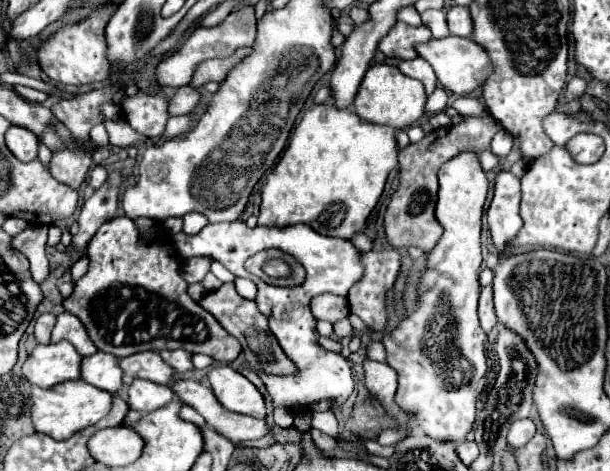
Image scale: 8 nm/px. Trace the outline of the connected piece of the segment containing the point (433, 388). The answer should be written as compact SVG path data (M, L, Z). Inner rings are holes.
M463 151L449 159L439 169L439 199L437 199L437 221L443 227L443 237L437 247L429 253L429 263L421 275L419 287L419 307L413 315L403 319L403 323L389 335L385 335L383 345L387 349L387 363L399 373L399 389L395 403L419 417L419 425L427 435L439 441L463 441L471 431L477 411L477 395L485 387L487 373L487 335L483 333L477 317L479 299L479 271L481 271L481 215L487 199L489 181L481 169L479 155L473 151Z

